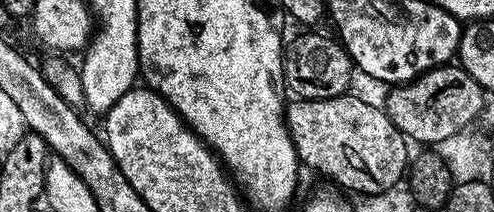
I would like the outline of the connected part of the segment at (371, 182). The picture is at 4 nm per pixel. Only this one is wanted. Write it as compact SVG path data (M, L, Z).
M346 95L331 99L293 99L285 111L285 126L293 140L298 162L326 177L326 182L358 195L387 191L402 184L410 160L404 135L391 123L384 108L371 107Z

